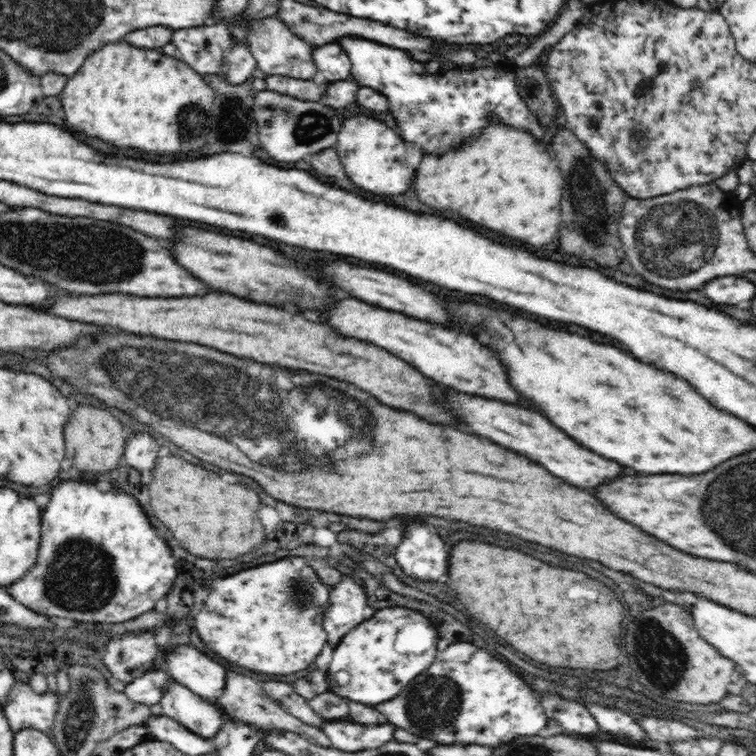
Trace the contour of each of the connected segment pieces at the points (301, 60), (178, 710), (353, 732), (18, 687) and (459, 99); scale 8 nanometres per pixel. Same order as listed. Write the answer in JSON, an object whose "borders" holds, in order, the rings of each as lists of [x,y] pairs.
{"borders":[[[[277,16],[246,22],[244,27],[246,27],[248,48],[256,59],[257,68],[260,68],[262,72],[270,76],[282,75],[300,80],[310,80],[316,74],[317,68],[313,59],[314,46],[290,32]]],[[[176,680],[165,688],[159,703],[162,714],[206,739],[212,739],[226,720],[222,710]]],[[[330,722],[320,726],[322,732],[330,738],[332,746],[344,752],[360,752],[380,748],[392,738],[394,728],[390,726],[364,726],[364,724],[344,724],[344,722]]],[[[16,682],[8,694],[3,713],[13,732],[30,727],[50,734],[61,698],[49,691],[37,694],[30,685]]],[[[336,38],[338,44],[348,52],[352,60],[352,70],[348,80],[354,81],[359,86],[365,86],[377,90],[383,94],[389,102],[389,112],[394,116],[402,138],[424,154],[446,154],[450,148],[458,148],[472,138],[480,136],[484,128],[488,126],[492,118],[498,118],[502,124],[518,128],[530,133],[534,138],[542,140],[546,130],[540,120],[533,113],[522,97],[518,93],[518,83],[516,83],[516,70],[512,70],[508,64],[506,66],[497,65],[496,68],[485,69],[482,64],[473,67],[456,67],[450,68],[445,66],[438,73],[428,73],[424,69],[424,63],[418,60],[412,60],[410,52],[401,50],[401,48],[392,48],[385,44],[380,44],[371,40],[360,38]]]]}

